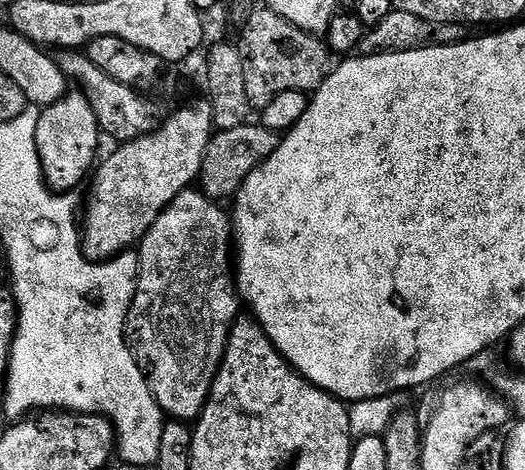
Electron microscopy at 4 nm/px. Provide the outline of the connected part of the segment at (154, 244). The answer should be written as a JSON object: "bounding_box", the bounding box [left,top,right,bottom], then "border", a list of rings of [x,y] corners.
{"bounding_box":[126,188,240,423],"border":[[[188,188],[176,195],[152,223],[137,250],[138,286],[126,320],[128,344],[163,414],[183,423],[193,423],[202,414],[226,354],[230,328],[240,317],[240,298],[232,272],[232,221],[222,208],[197,188]]]}

